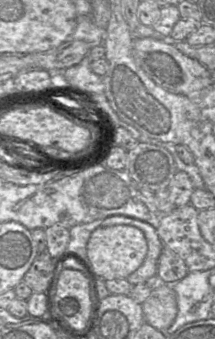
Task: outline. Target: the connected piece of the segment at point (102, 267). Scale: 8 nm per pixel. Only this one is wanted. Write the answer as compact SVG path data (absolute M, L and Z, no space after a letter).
M114 225L95 229L87 243L87 262L91 265L97 277L109 279L126 279L144 262L148 244L144 233L130 225Z

